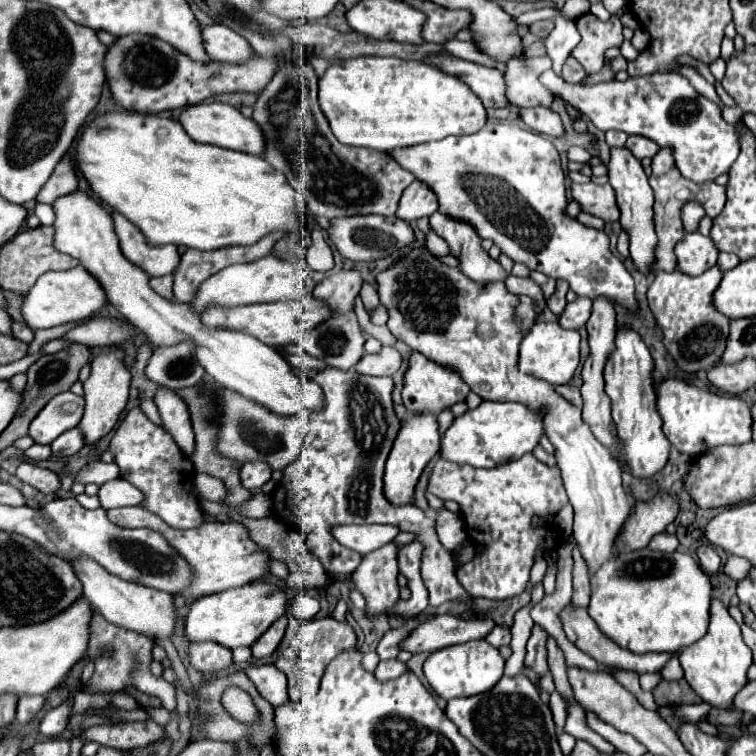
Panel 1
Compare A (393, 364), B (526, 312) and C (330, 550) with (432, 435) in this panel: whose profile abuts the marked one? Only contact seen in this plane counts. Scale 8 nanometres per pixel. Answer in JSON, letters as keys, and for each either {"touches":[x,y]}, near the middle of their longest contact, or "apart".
{"A":"apart","B":"apart","C":{"touches":[384,472]}}

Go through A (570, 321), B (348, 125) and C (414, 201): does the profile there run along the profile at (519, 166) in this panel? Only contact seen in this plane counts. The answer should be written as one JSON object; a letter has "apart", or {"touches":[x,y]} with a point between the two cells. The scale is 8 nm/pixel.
{"A":{"touches":[586,296]},"B":{"touches":[439,139]},"C":{"touches":[431,188]}}

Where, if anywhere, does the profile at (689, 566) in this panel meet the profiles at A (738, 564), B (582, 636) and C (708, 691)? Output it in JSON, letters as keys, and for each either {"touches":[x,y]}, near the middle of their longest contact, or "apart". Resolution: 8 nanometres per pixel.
{"A":"apart","B":{"touches":[618,644]},"C":{"touches":[707,629]}}

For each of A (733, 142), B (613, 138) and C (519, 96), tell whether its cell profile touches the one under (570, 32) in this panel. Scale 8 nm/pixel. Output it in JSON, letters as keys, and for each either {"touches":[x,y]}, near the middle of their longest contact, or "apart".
{"A":{"touches":[555,72]},"B":"apart","C":{"touches":[548,56]}}

